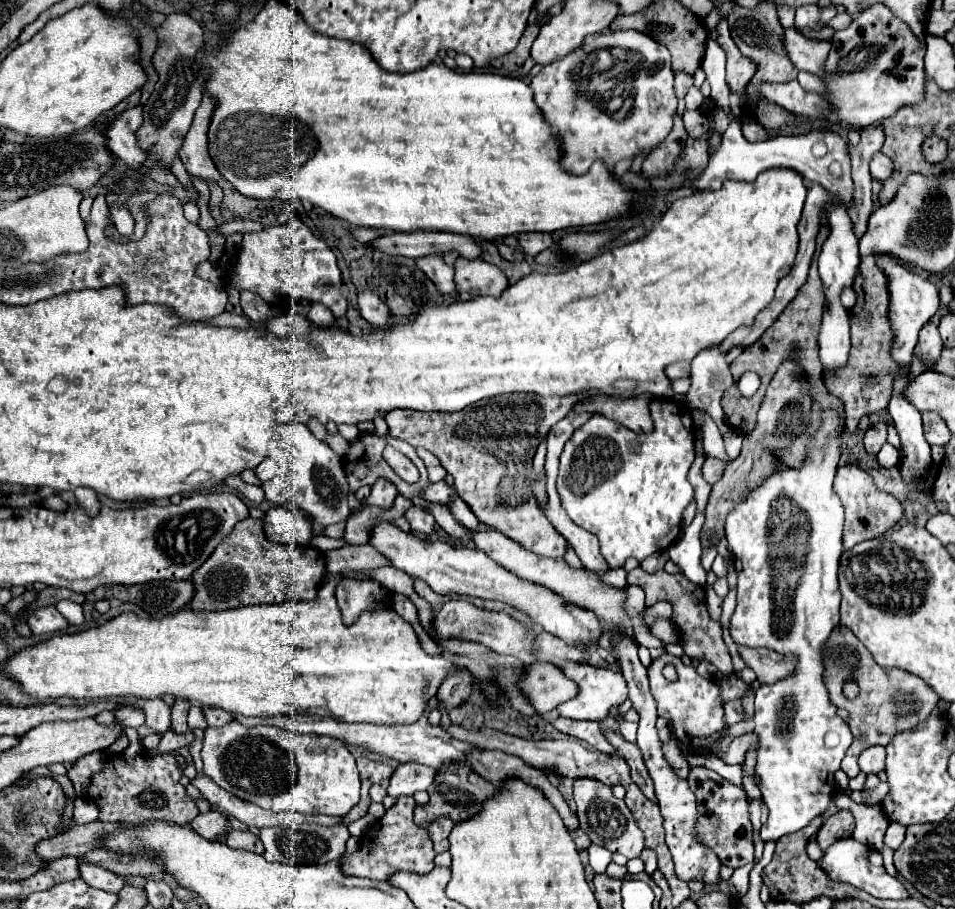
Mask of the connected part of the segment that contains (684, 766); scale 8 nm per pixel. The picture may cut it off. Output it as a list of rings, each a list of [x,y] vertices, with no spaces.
[[[671,739],[669,743],[663,745],[663,755],[665,755],[665,761],[671,765],[671,769],[679,777],[685,779],[689,775],[689,763],[685,759],[685,749],[675,739]]]

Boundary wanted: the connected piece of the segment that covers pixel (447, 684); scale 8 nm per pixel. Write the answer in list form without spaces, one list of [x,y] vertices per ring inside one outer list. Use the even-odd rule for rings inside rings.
[[[467,669],[457,671],[455,675],[451,675],[449,679],[443,681],[443,685],[439,687],[439,693],[437,693],[437,701],[443,703],[445,711],[449,713],[451,709],[469,701],[471,683],[473,683],[473,675]]]

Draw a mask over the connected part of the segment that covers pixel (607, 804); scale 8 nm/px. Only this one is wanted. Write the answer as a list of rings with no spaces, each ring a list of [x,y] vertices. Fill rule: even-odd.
[[[575,779],[575,803],[579,827],[595,845],[601,845],[613,853],[621,853],[627,859],[635,859],[641,855],[641,851],[645,849],[645,837],[641,835],[641,829],[637,827],[625,801],[613,797],[611,787],[595,779]]]

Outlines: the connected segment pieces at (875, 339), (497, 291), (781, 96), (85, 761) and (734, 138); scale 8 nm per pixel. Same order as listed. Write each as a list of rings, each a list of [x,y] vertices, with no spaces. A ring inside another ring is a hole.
[[[863,257],[859,265],[859,273],[863,277],[863,305],[855,307],[851,311],[851,339],[853,349],[849,353],[849,363],[843,369],[837,369],[835,373],[825,375],[827,389],[837,395],[845,403],[847,413],[847,433],[853,433],[859,425],[859,419],[865,415],[877,415],[883,409],[887,409],[891,399],[891,383],[893,373],[897,371],[897,365],[891,359],[891,329],[887,321],[887,307],[889,307],[889,291],[887,291],[887,279],[883,271],[875,265],[873,257]],[[877,377],[877,385],[869,385],[867,379]]]
[[[463,259],[455,261],[455,283],[457,291],[471,291],[473,295],[491,295],[499,297],[507,287],[507,277],[495,265],[485,263],[483,259]]]
[[[797,79],[789,83],[759,83],[757,85],[757,95],[767,97],[771,103],[783,107],[785,111],[799,115],[799,117],[811,117],[819,119],[819,113],[823,107],[827,107],[821,99],[819,93],[815,91],[805,91]]]
[[[99,751],[95,753],[89,753],[81,759],[77,759],[73,763],[73,767],[67,771],[67,777],[71,779],[73,783],[73,789],[77,793],[77,797],[87,797],[87,789],[89,789],[89,783],[91,783],[91,777],[101,771],[103,767],[103,755]]]
[[[735,117],[727,131],[721,137],[719,147],[711,153],[707,167],[689,179],[687,187],[693,187],[695,191],[709,191],[719,189],[723,181],[753,181],[761,171],[771,167],[787,167],[799,171],[809,181],[819,181],[833,197],[837,197],[843,203],[849,203],[853,199],[853,179],[851,179],[851,163],[849,163],[849,151],[843,137],[835,131],[817,129],[803,135],[775,135],[763,143],[751,143],[741,135],[741,123],[739,117]]]

